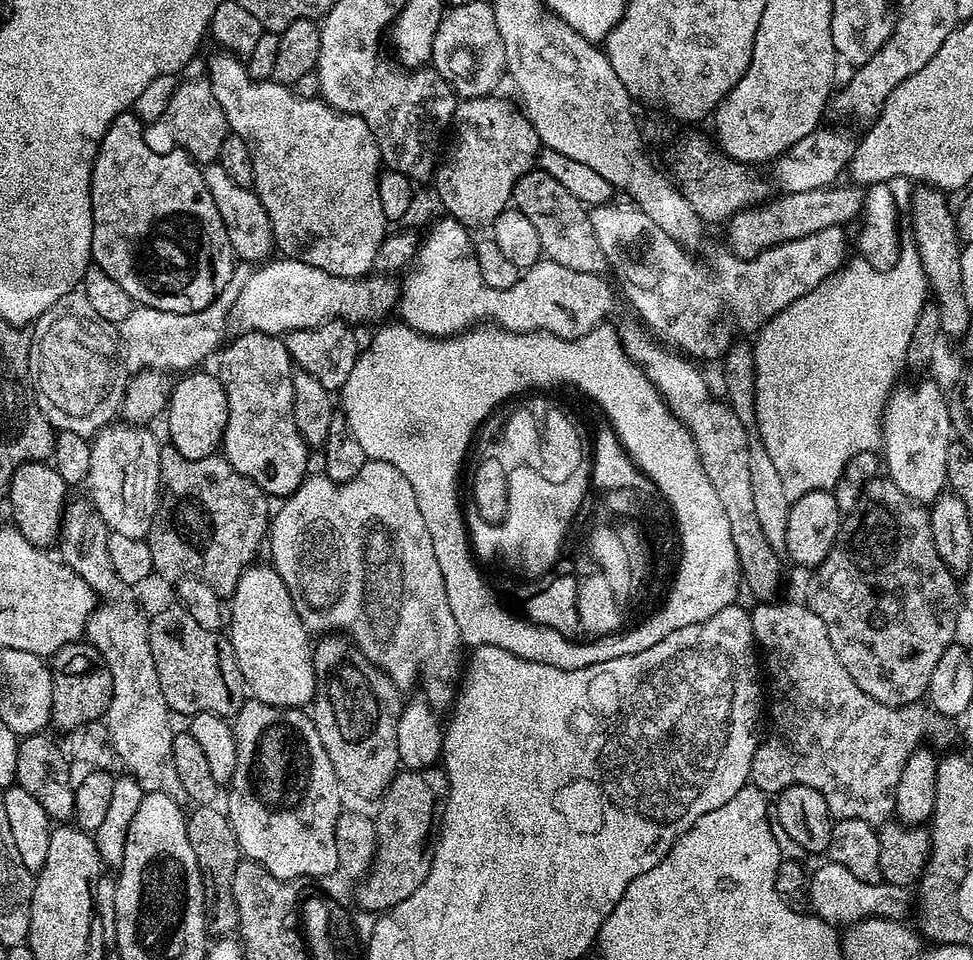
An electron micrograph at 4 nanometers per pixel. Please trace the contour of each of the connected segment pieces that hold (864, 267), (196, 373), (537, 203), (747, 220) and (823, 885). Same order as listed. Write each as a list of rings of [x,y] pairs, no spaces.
[[[908,242],[908,245],[906,244],[895,253],[893,265],[889,268],[872,268],[863,258],[849,259],[843,267],[837,269],[831,276],[827,276],[821,284],[814,286],[814,290],[810,290],[810,294],[802,294],[802,298],[790,302],[790,306],[786,306],[783,313],[787,319],[789,318],[785,322],[784,328],[788,332],[793,331],[792,336],[796,340],[776,340],[775,327],[777,325],[772,322],[765,324],[759,332],[755,333],[752,353],[754,354],[754,366],[756,367],[756,427],[766,450],[770,454],[770,458],[774,458],[774,467],[778,470],[778,475],[782,477],[782,487],[786,489],[789,501],[796,500],[802,494],[814,490],[835,489],[837,487],[835,484],[843,478],[848,463],[859,452],[872,452],[875,448],[877,451],[881,447],[884,403],[888,401],[888,395],[901,379],[900,367],[903,369],[908,359],[910,338],[914,334],[915,324],[918,323],[916,316],[922,314],[924,305],[929,303],[930,300],[928,279],[926,278],[926,270],[922,264],[920,252],[915,243]]]
[[[192,370],[181,375],[172,385],[172,394],[168,398],[166,417],[168,416],[168,436],[170,447],[178,450],[182,458],[197,460],[217,455],[224,442],[228,403],[226,390],[219,375],[204,370]]]
[[[540,166],[533,167],[531,172],[522,174],[512,191],[511,203],[516,204],[518,211],[524,215],[526,223],[532,227],[535,243],[539,244],[540,251],[547,259],[558,262],[558,266],[567,266],[569,270],[578,270],[582,274],[603,273],[608,268],[608,259],[598,246],[598,238],[594,238],[594,226],[588,221],[588,208],[583,204],[562,181],[548,172],[543,172]]]
[[[829,186],[815,188],[809,192],[784,192],[780,197],[769,198],[763,204],[754,204],[751,208],[743,208],[726,221],[728,240],[731,251],[749,260],[775,244],[784,240],[792,240],[796,236],[814,234],[818,230],[848,226],[861,215],[865,189],[860,186]]]
[[[824,862],[817,872],[810,876],[808,895],[811,911],[820,919],[833,926],[856,924],[871,916],[887,920],[904,920],[908,911],[913,911],[914,896],[908,888],[885,884],[883,882],[862,882],[862,878],[854,878],[850,870],[831,862]]]

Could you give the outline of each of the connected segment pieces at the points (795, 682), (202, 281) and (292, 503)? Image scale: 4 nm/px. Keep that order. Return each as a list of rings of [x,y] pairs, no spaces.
[[[756,602],[756,605],[751,605],[748,617],[752,623],[752,633],[756,639],[757,645],[762,649],[762,664],[766,669],[766,696],[770,701],[770,712],[772,708],[772,729],[767,729],[766,735],[761,739],[758,750],[754,754],[754,762],[752,763],[752,775],[750,777],[751,787],[761,788],[765,794],[779,794],[785,792],[790,786],[810,786],[810,790],[818,790],[818,794],[822,794],[822,798],[826,798],[826,806],[828,812],[832,816],[833,821],[838,820],[861,820],[873,826],[879,826],[889,819],[895,813],[895,791],[898,790],[898,778],[902,775],[902,766],[906,766],[906,758],[910,758],[910,754],[914,754],[916,748],[921,747],[925,743],[924,736],[932,735],[931,743],[933,745],[940,744],[944,740],[944,735],[948,732],[949,721],[937,714],[937,712],[929,711],[923,703],[904,704],[901,708],[892,708],[889,704],[878,702],[874,698],[870,698],[870,694],[866,694],[866,690],[862,690],[862,686],[858,686],[858,682],[854,682],[854,678],[850,678],[850,674],[846,674],[846,666],[842,666],[842,662],[838,662],[838,654],[834,654],[834,646],[830,646],[830,634],[826,634],[826,622],[822,622],[822,618],[818,618],[818,614],[814,614],[814,610],[810,610],[808,605],[803,602],[797,604],[772,604],[776,602]]]
[[[132,110],[118,114],[110,122],[106,134],[96,151],[96,160],[92,163],[92,260],[95,267],[106,270],[126,294],[137,305],[154,310],[166,310],[174,314],[190,314],[198,310],[206,310],[210,302],[218,298],[218,294],[230,282],[232,272],[238,263],[236,254],[230,246],[230,238],[226,235],[226,226],[222,222],[222,214],[218,214],[218,206],[214,206],[214,198],[210,198],[210,190],[206,190],[206,182],[201,165],[195,163],[186,152],[173,150],[166,154],[158,154],[150,150],[148,136],[146,135],[146,124],[135,115]]]
[[[368,459],[362,470],[358,470],[358,474],[345,484],[335,484],[330,477],[323,474],[309,475],[300,483],[298,490],[294,490],[281,504],[284,505],[277,512],[275,509],[270,520],[270,564],[286,584],[294,610],[309,633],[347,636],[358,650],[362,650],[362,654],[366,654],[370,663],[377,664],[396,683],[397,688],[407,690],[416,679],[420,679],[427,704],[437,710],[443,710],[444,707],[447,709],[455,701],[458,681],[462,676],[462,641],[458,622],[454,622],[454,614],[450,611],[450,602],[446,602],[446,582],[442,582],[442,570],[438,570],[438,558],[434,558],[434,542],[430,542],[430,530],[426,530],[426,522],[422,522],[422,510],[418,510],[418,502],[410,482],[406,482],[404,475],[388,461]]]

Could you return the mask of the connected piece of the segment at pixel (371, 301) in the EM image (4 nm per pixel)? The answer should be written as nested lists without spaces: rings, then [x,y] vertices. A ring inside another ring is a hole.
[[[287,258],[269,259],[261,263],[252,271],[246,286],[242,286],[242,294],[238,294],[238,302],[234,302],[230,317],[231,327],[237,333],[265,332],[271,336],[280,336],[294,330],[313,328],[319,324],[325,324],[328,320],[337,318],[349,325],[357,326],[363,320],[383,321],[388,311],[397,307],[400,298],[400,289],[397,281],[388,274],[372,274],[367,278],[353,278],[350,276],[335,276],[326,270],[318,270],[318,266],[310,266],[301,260],[289,260]]]

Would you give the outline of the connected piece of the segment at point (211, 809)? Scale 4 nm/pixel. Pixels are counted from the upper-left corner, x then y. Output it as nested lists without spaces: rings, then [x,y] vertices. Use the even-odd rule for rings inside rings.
[[[211,804],[193,807],[187,813],[186,834],[190,838],[190,846],[196,855],[200,877],[204,883],[204,899],[206,901],[206,915],[208,931],[213,937],[228,938],[237,931],[239,926],[238,908],[235,906],[231,883],[234,882],[235,868],[241,862],[242,853],[232,823],[228,821],[227,811]]]

